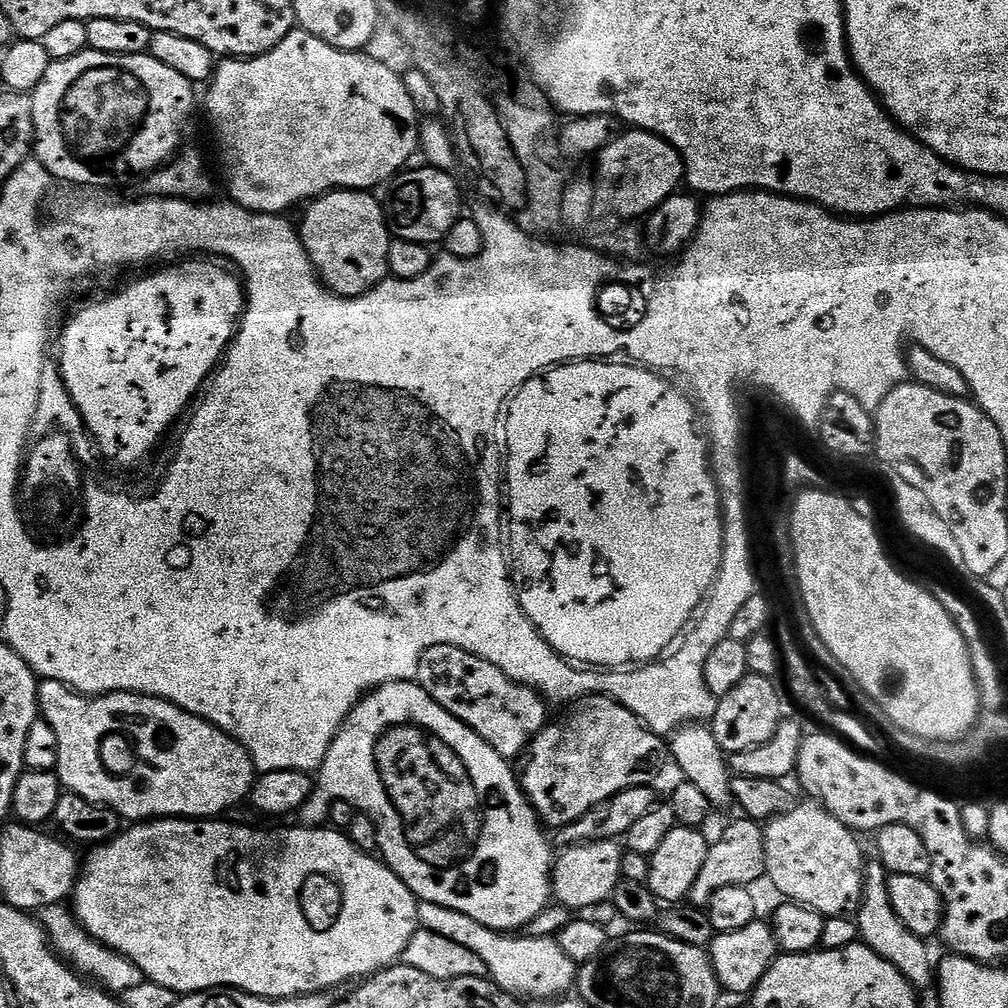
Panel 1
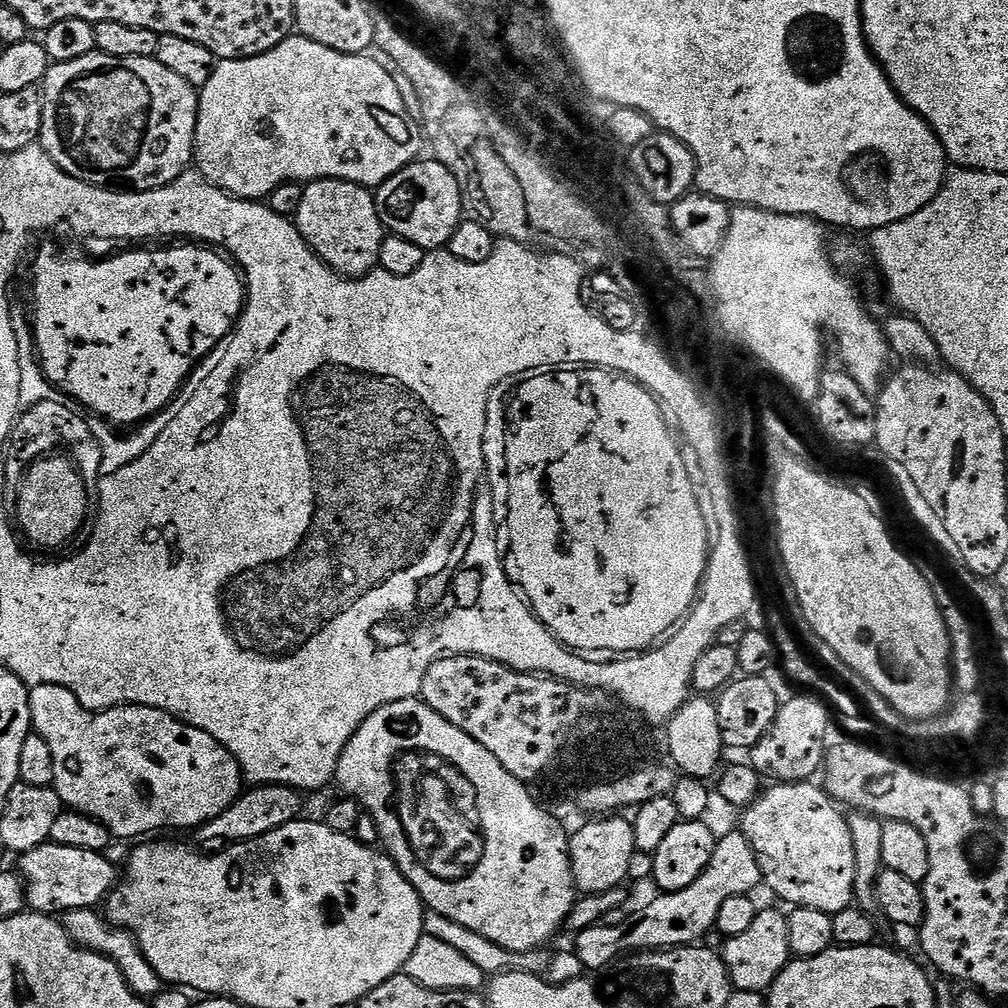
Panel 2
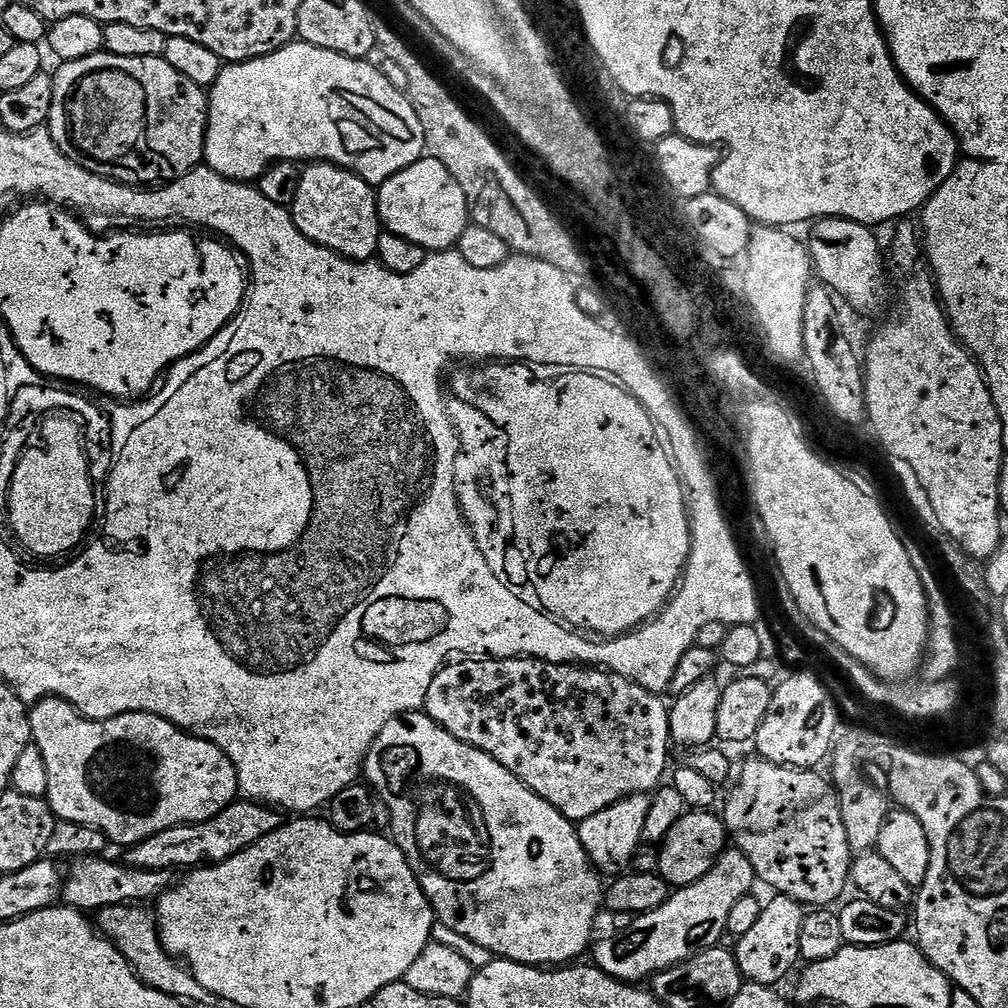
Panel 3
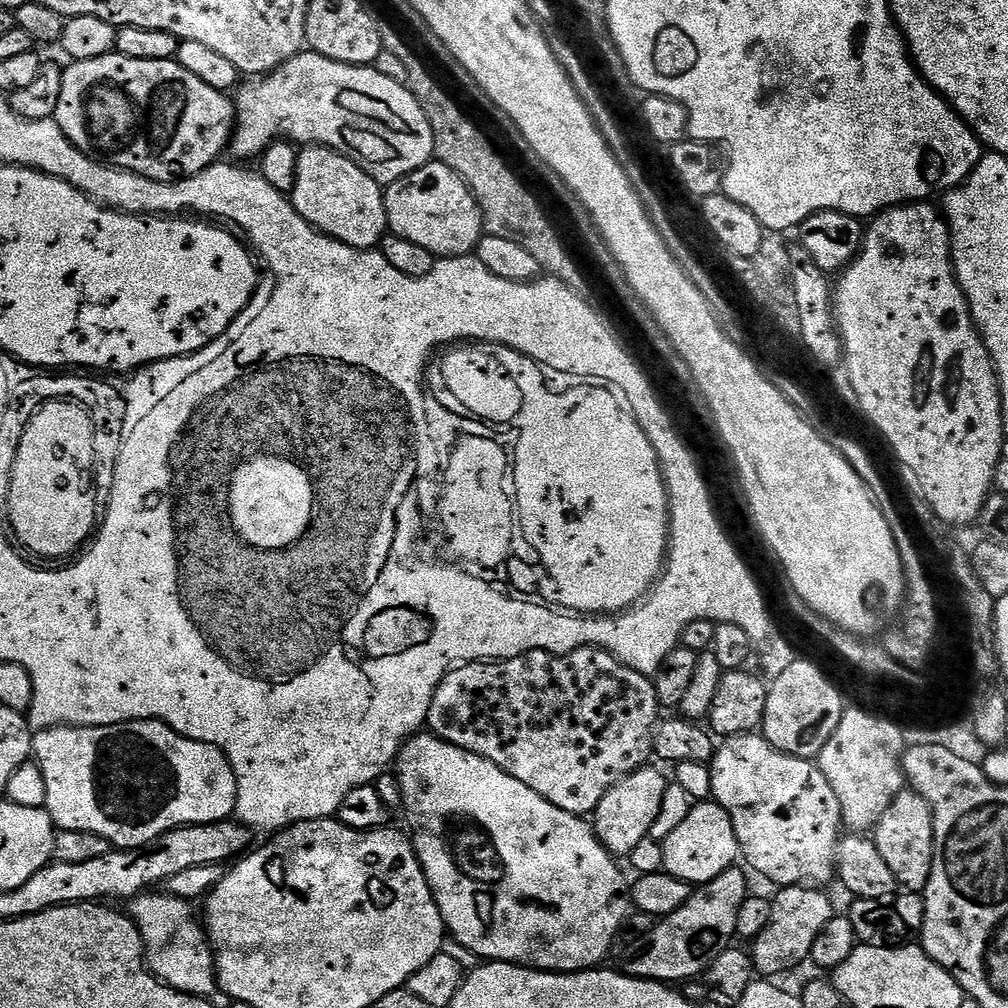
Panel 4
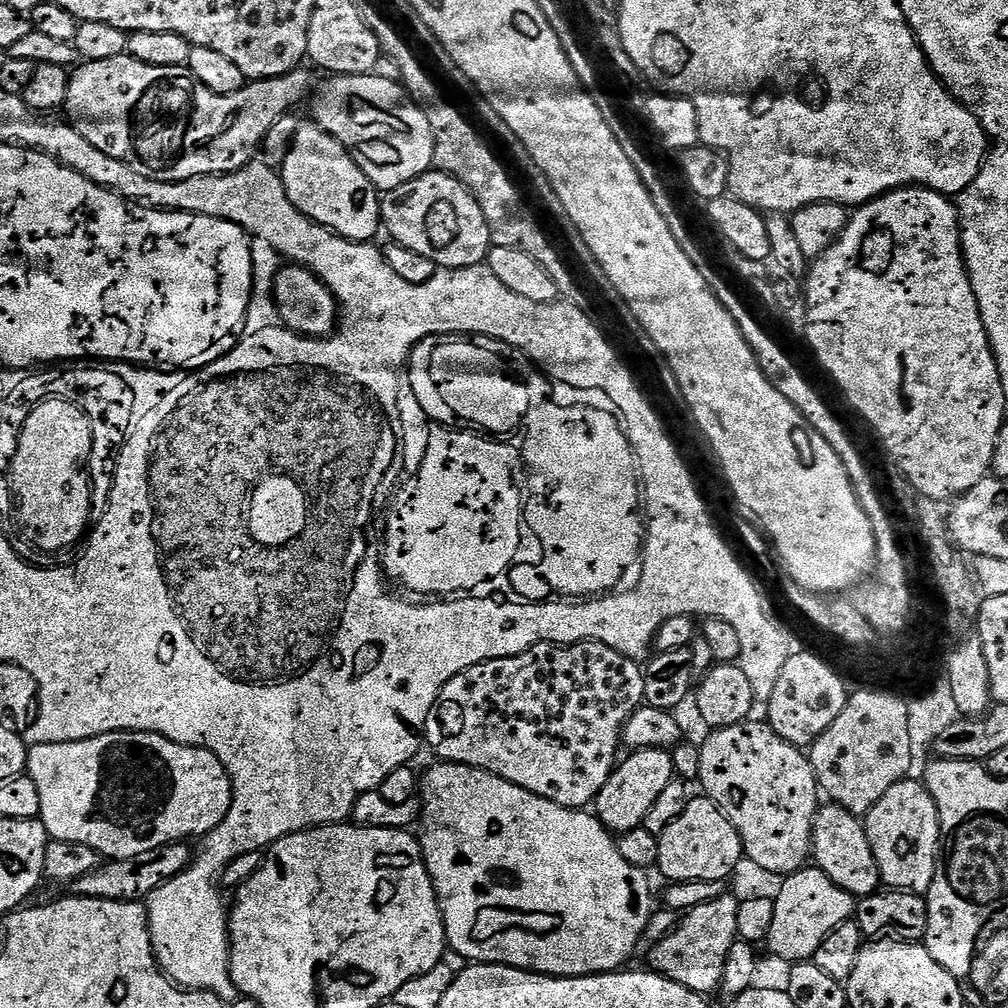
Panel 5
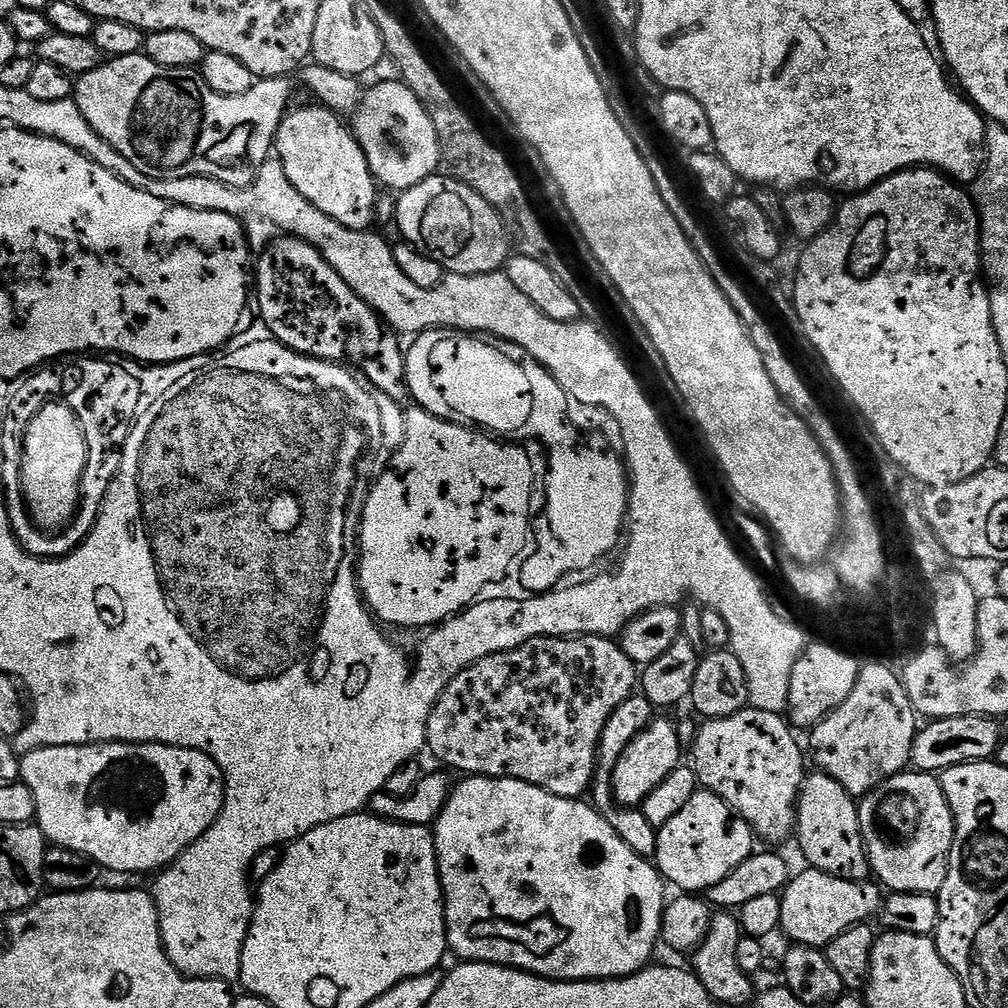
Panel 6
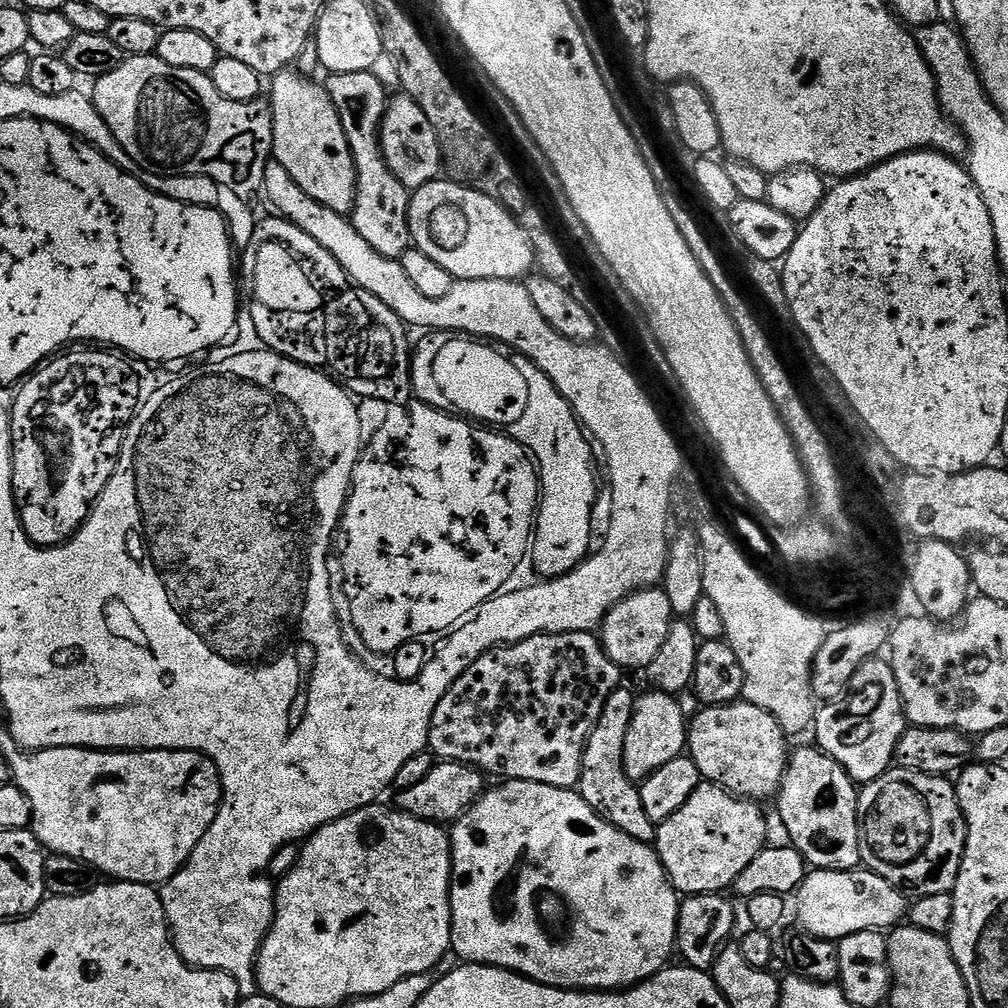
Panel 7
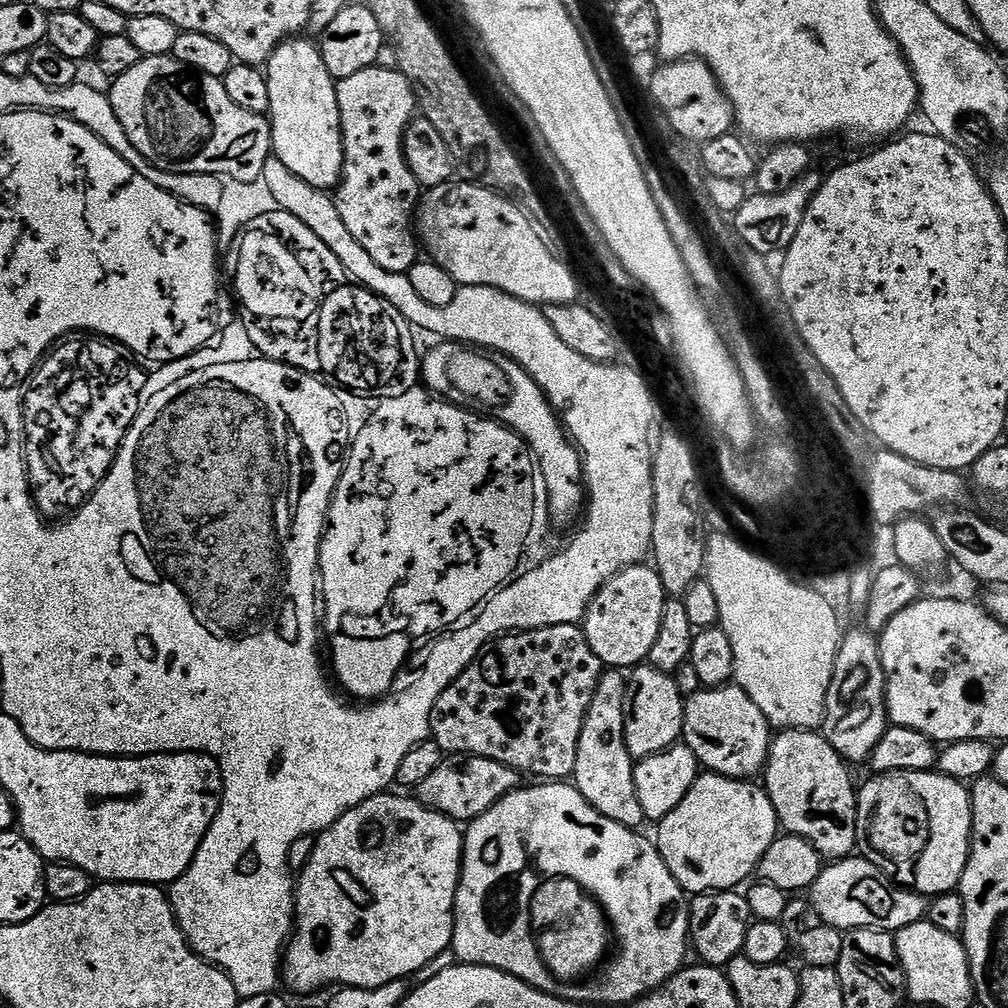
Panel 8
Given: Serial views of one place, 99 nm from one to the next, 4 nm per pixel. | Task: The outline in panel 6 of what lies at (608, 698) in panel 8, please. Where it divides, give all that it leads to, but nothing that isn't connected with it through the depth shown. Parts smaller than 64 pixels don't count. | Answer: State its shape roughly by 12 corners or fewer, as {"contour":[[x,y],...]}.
{"contour":[[642,694],[610,714],[596,751],[592,807],[634,854],[655,857],[658,830],[612,797],[622,750],[653,719]]}

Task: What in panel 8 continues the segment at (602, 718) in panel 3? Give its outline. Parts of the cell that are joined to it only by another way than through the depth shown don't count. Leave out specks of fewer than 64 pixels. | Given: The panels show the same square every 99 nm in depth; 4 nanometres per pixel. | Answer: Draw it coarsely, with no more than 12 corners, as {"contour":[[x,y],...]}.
{"contour":[[567,622],[505,635],[440,695],[431,739],[575,773],[600,659]]}

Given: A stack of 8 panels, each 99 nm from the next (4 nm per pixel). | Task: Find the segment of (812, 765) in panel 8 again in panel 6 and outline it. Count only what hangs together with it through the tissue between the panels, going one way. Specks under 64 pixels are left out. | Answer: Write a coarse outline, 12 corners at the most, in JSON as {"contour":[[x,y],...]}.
{"contour":[[805,775],[794,840],[807,867],[867,881],[857,801]]}

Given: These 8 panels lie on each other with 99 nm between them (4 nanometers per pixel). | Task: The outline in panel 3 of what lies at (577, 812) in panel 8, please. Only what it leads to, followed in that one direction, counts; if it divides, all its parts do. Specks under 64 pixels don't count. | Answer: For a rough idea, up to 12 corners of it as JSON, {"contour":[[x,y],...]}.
{"contour":[[427,711],[382,730],[435,919],[568,966],[606,884],[577,825]]}

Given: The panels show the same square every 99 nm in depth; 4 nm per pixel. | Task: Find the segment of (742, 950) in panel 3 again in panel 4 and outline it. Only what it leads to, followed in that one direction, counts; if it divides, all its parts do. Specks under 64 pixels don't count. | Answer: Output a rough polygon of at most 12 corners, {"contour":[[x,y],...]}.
{"contour":[[819,887],[771,897],[766,928],[750,944],[764,978],[807,961],[834,915]]}

